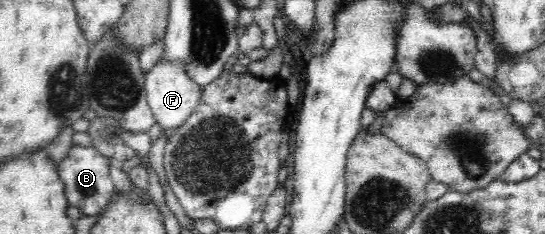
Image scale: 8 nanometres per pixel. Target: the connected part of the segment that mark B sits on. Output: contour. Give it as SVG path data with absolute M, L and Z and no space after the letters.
M72 145L66 158L57 166L59 178L64 186L66 204L78 208L81 212L79 218L100 213L117 192L108 171L108 159L94 147L83 148Z

